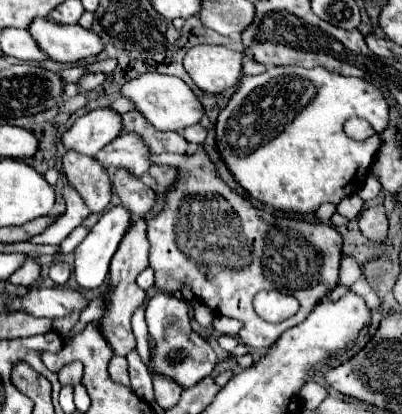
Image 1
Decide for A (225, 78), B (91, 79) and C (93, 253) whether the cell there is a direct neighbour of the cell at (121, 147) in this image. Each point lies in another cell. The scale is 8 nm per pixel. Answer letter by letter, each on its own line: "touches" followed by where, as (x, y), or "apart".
A: apart
B: apart
C: apart

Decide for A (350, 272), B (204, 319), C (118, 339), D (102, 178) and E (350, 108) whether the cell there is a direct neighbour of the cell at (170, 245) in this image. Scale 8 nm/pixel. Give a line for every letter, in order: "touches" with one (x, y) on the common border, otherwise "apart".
A: touches (338, 270)
B: touches (206, 305)
C: touches (149, 244)
D: apart
E: touches (283, 214)

